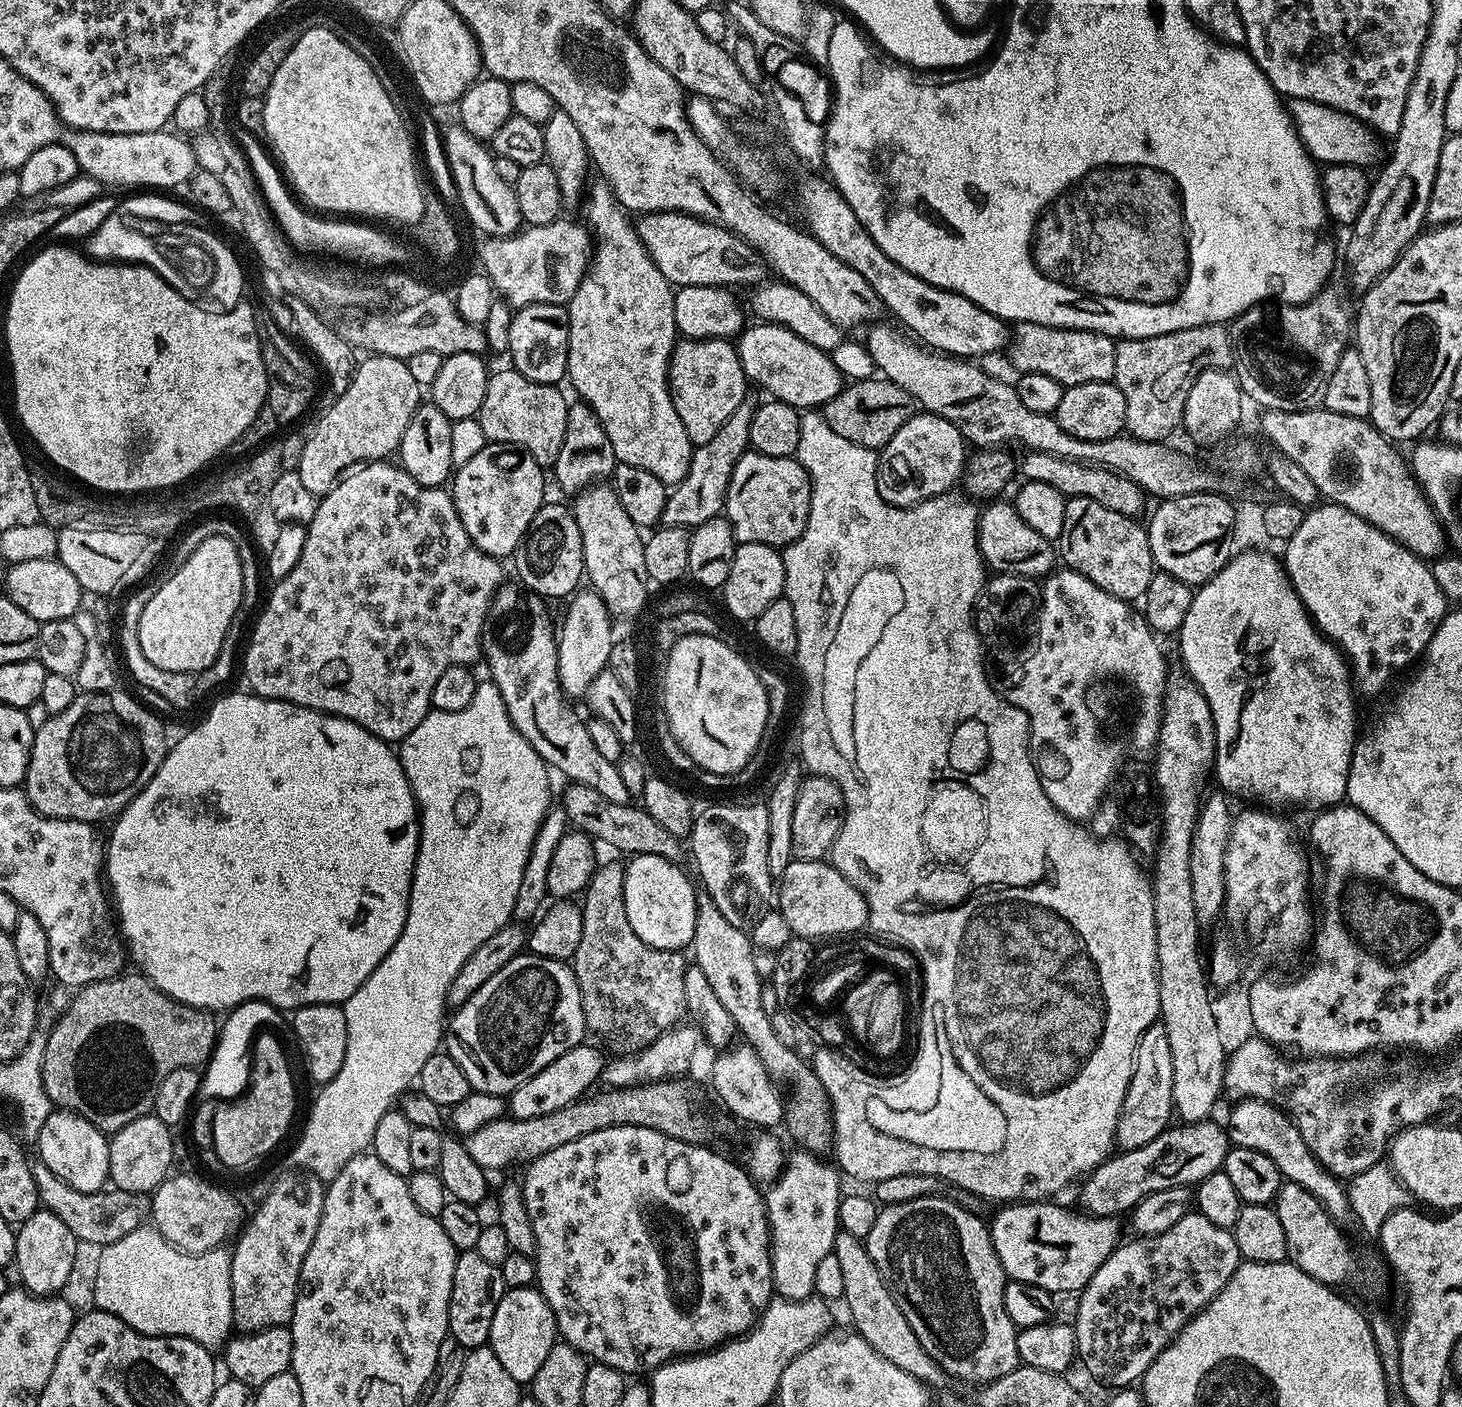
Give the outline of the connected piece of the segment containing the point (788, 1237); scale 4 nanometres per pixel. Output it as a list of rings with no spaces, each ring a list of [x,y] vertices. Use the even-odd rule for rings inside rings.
[[[803,1150],[789,1157],[784,1171],[766,1194],[768,1221],[772,1233],[772,1274],[775,1293],[787,1300],[805,1300],[814,1290],[813,1278],[818,1262],[833,1251],[835,1236],[838,1233],[838,1203],[842,1197],[839,1173],[822,1164],[815,1155]]]

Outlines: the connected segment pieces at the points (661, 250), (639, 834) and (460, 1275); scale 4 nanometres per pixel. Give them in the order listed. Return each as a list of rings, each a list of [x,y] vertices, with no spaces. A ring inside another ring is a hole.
[[[681,210],[649,212],[637,219],[640,221],[637,222],[634,232],[640,237],[645,252],[654,263],[659,264],[662,274],[673,286],[697,284],[698,286],[714,288],[717,286],[737,286],[736,284],[757,283],[756,285],[759,285],[765,279],[765,277],[763,278],[764,268],[766,272],[766,261],[763,255],[739,235],[733,234],[731,236],[728,233],[731,231],[723,223],[711,224],[710,221],[699,220],[699,218],[699,215],[689,214],[687,211]]]
[[[575,782],[567,785],[569,788],[564,792],[564,812],[567,823],[573,829],[586,832],[593,841],[601,845],[609,844],[612,848],[617,848],[620,852],[630,852],[637,856],[654,854],[667,860],[673,860],[675,864],[683,865],[684,854],[686,858],[686,848],[682,845],[681,837],[670,834],[666,826],[659,824],[650,813],[644,811],[643,807],[634,806],[635,803],[619,804],[610,802],[585,784]],[[568,815],[568,816],[567,816]],[[572,823],[572,824],[571,824]],[[601,840],[601,841],[600,841]]]
[[[464,1250],[456,1257],[454,1266],[454,1286],[448,1307],[448,1330],[451,1339],[457,1340],[461,1348],[471,1350],[488,1344],[490,1326],[494,1322],[494,1310],[505,1294],[504,1279],[500,1265],[486,1262],[482,1254],[474,1250]]]

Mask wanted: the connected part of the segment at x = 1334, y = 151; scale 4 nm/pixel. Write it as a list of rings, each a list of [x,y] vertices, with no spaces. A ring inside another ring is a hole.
[[[1292,100],[1290,115],[1300,140],[1308,149],[1309,156],[1321,165],[1349,164],[1355,168],[1368,170],[1371,169],[1371,164],[1381,163],[1381,137],[1357,116],[1351,116],[1313,100]]]

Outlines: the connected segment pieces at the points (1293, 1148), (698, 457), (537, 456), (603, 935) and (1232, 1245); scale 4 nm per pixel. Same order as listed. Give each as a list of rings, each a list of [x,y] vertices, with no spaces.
[[[1241,1099],[1233,1106],[1235,1107],[1228,1116],[1226,1131],[1229,1141],[1235,1147],[1258,1150],[1262,1154],[1266,1154],[1266,1158],[1270,1158],[1270,1162],[1274,1162],[1274,1166],[1278,1166],[1281,1177],[1285,1181],[1300,1184],[1307,1192],[1313,1192],[1329,1209],[1337,1208],[1338,1211],[1345,1213],[1349,1211],[1345,1185],[1332,1173],[1321,1167],[1319,1161],[1305,1146],[1295,1123],[1291,1119],[1288,1121],[1280,1108],[1262,1100],[1253,1099]]]
[[[746,398],[740,403],[738,410],[734,410],[734,414],[726,418],[722,430],[718,430],[718,434],[714,434],[710,442],[701,444],[695,449],[687,479],[671,489],[664,507],[663,519],[669,525],[691,530],[697,524],[706,522],[725,511],[728,488],[733,480],[732,472],[736,469],[736,463],[743,458],[745,452],[749,451],[752,421],[757,409],[757,402],[752,401],[752,398]]]
[[[515,370],[507,371],[493,371],[489,375],[486,398],[478,413],[482,434],[486,434],[488,441],[493,444],[524,449],[541,466],[555,465],[566,438],[570,400],[559,392],[559,387],[539,384]]]
[[[618,861],[609,864],[601,863],[592,881],[582,893],[582,942],[578,942],[578,950],[574,957],[576,981],[582,994],[584,1022],[589,1033],[597,1032],[616,1054],[637,1054],[651,1047],[659,1036],[673,1031],[686,1016],[686,986],[684,980],[690,973],[690,964],[684,961],[685,953],[677,950],[667,952],[661,948],[651,948],[638,934],[634,934],[634,926],[630,926],[630,918],[626,918],[626,902],[624,901],[624,879],[626,868]]]
[[[1193,1210],[1187,1216],[1178,1218],[1174,1226],[1165,1232],[1140,1234],[1129,1244],[1121,1243],[1098,1266],[1098,1270],[1090,1278],[1090,1282],[1079,1293],[1080,1305],[1076,1308],[1075,1351],[1078,1360],[1092,1376],[1108,1376],[1116,1372],[1124,1364],[1124,1359],[1135,1350],[1144,1336],[1144,1324],[1156,1324],[1160,1312],[1168,1312],[1181,1304],[1184,1308],[1195,1309],[1196,1295],[1199,1292],[1213,1295],[1226,1280],[1234,1274],[1234,1270],[1242,1263],[1242,1257],[1231,1231],[1214,1226],[1210,1218],[1201,1216]]]

